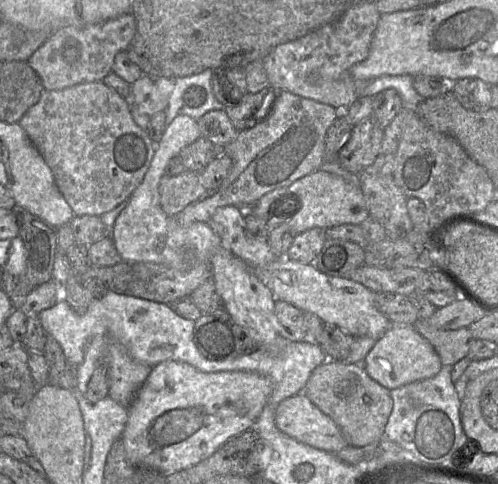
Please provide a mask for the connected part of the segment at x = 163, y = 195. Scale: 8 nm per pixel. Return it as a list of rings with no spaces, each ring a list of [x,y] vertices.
[[[185,170],[179,175],[163,175],[159,182],[160,205],[168,216],[175,216],[188,205],[207,196],[200,174]]]

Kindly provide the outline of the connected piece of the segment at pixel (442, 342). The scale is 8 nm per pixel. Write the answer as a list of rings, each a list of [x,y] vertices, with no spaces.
[[[419,320],[414,324],[418,332],[429,341],[439,356],[443,366],[453,366],[468,355],[475,341],[469,328],[457,330],[437,330],[427,320]]]

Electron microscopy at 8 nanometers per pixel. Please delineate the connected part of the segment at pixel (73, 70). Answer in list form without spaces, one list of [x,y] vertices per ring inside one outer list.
[[[132,13],[91,25],[66,26],[50,34],[47,40],[27,60],[39,76],[44,90],[61,90],[81,83],[97,82],[112,72],[115,55],[126,51],[136,32],[136,20]]]

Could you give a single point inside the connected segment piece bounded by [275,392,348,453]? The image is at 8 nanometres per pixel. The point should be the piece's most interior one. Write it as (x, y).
(296, 416)

